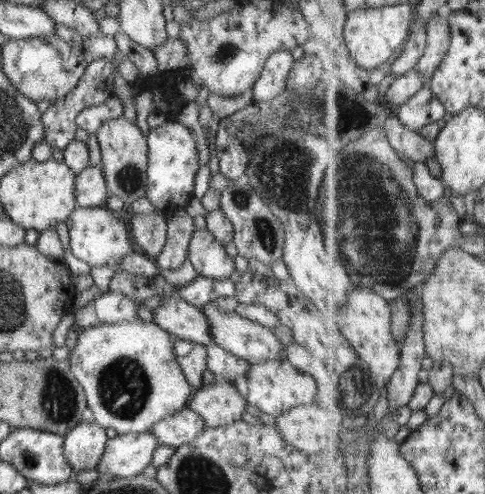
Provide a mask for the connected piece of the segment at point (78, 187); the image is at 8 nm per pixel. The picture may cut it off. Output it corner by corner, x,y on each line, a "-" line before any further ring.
102,164
86,166
75,177
76,208
90,209
105,204
108,198

